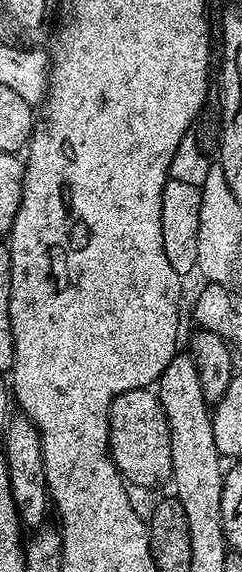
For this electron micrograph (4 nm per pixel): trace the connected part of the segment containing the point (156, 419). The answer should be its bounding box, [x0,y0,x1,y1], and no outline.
[110,395,172,487]

